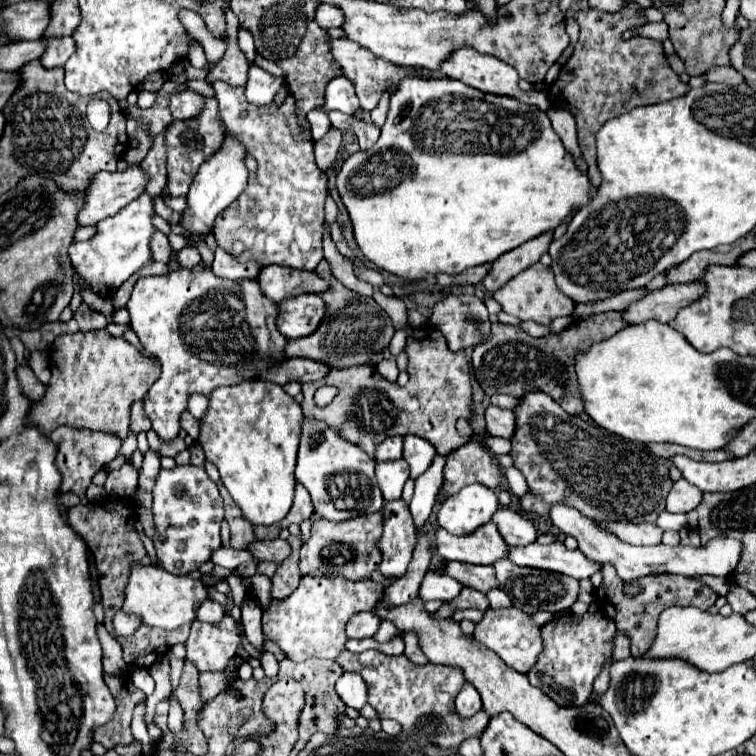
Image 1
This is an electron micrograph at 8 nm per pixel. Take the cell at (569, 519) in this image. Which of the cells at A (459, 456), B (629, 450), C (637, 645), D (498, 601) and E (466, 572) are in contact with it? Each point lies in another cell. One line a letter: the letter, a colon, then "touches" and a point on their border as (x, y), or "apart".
A: apart
B: touches (572, 507)
C: touches (669, 573)
D: apart
E: apart

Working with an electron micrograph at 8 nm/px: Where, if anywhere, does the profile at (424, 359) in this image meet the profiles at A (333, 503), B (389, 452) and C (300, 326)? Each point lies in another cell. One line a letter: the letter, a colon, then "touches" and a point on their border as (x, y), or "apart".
A: touches (341, 434)
B: touches (384, 440)
C: apart

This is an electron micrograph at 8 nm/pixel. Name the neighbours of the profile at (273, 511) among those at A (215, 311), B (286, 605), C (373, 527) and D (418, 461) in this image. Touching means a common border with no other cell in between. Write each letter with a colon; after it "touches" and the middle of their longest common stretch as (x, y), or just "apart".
A: touches (233, 385)
B: apart
C: apart
D: apart

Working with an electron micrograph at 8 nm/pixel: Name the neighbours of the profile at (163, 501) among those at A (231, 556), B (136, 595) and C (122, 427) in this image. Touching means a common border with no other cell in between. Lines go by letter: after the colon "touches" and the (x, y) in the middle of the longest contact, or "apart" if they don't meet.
A: touches (214, 551)
B: touches (170, 572)
C: apart

